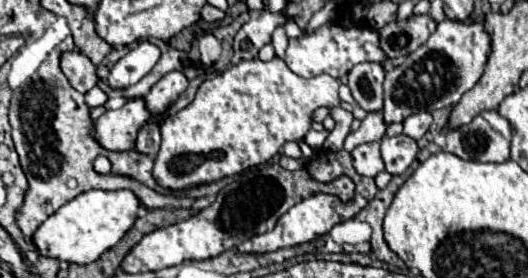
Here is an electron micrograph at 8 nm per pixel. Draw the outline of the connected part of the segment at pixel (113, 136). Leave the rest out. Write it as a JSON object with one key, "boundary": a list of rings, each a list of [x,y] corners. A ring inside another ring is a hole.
{"boundary":[[[136,98],[128,102],[126,106],[118,110],[108,110],[104,116],[96,120],[94,136],[100,140],[100,144],[108,150],[130,150],[136,144],[136,136],[144,124],[150,122],[162,122],[170,116],[170,110],[162,114],[154,114],[148,110],[146,102],[142,98]]]}

